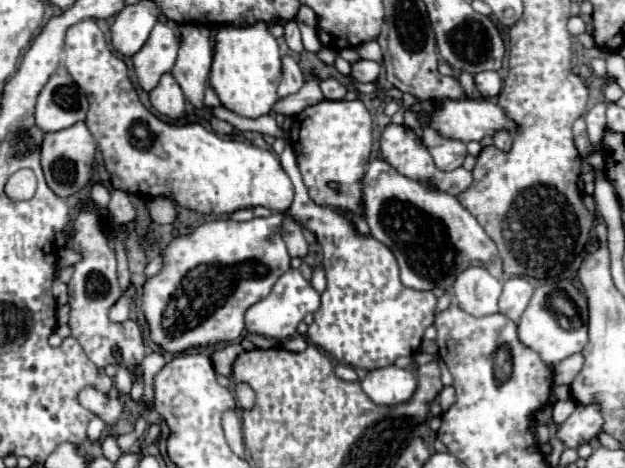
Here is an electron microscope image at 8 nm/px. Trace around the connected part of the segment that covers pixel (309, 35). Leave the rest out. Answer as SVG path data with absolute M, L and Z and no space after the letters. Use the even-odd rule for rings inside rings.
M296 19L296 23L298 23L300 33L302 33L302 45L304 45L304 49L316 53L322 47L320 41L318 41L318 35L316 35L316 27L310 27L310 25L306 25L306 23L302 23L298 19Z

